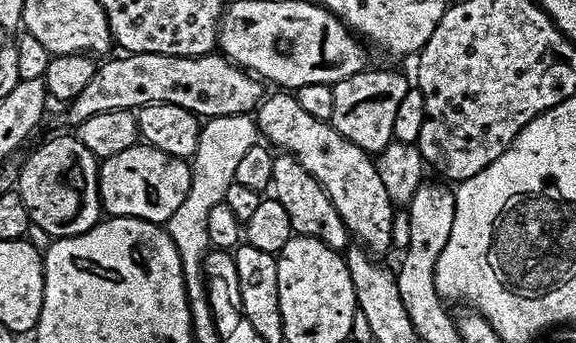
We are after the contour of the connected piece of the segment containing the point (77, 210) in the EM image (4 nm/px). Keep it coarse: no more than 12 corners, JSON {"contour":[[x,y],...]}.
{"contour":[[51,137],[17,169],[37,230],[76,237],[101,220],[99,161]]}

